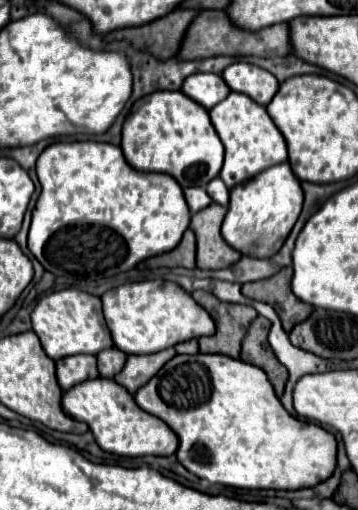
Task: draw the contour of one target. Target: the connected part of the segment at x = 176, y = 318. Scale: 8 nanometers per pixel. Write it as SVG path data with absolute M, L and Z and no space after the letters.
M167 280L121 284L105 292L101 300L113 344L125 354L159 352L189 338L201 338L213 334L211 316L181 286Z

